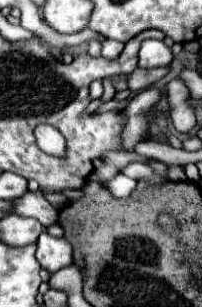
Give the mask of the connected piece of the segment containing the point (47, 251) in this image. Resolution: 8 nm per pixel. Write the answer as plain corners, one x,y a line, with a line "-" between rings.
42,232
36,244
36,260
50,274
72,264
72,246
64,238
54,238
48,232

